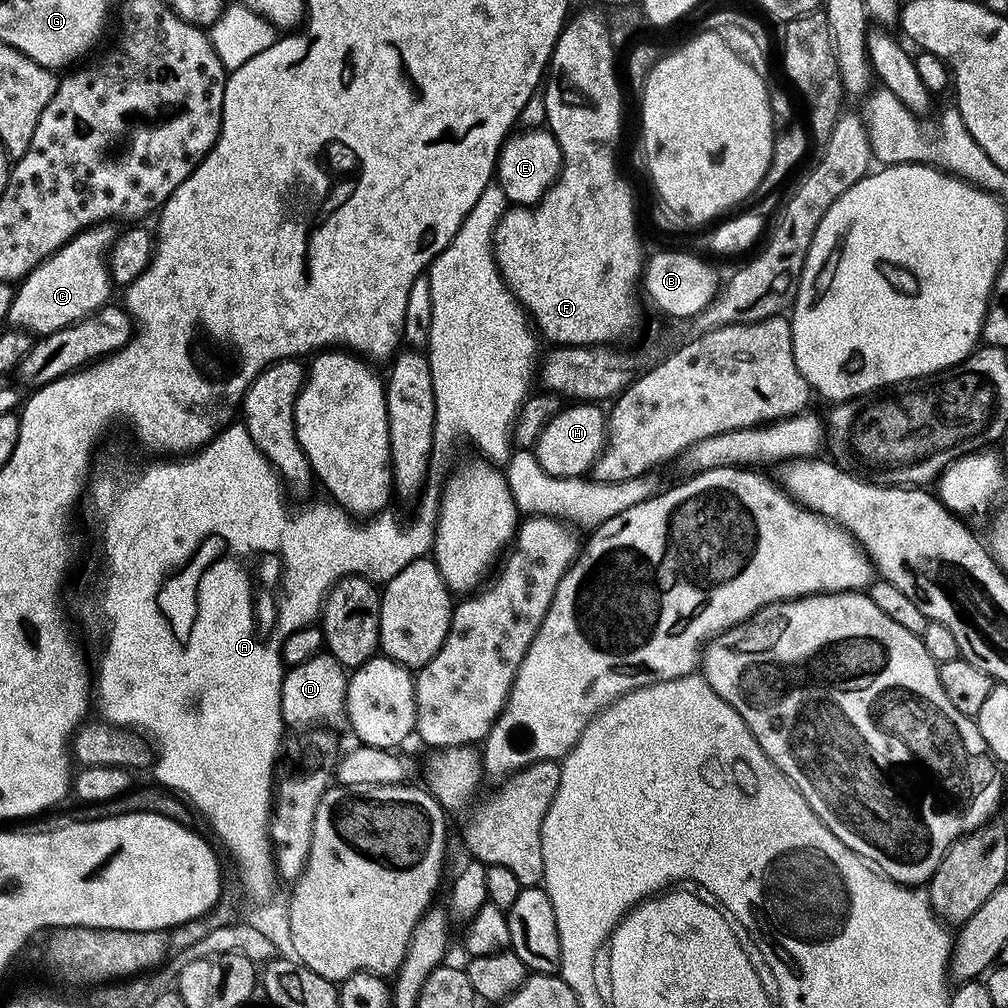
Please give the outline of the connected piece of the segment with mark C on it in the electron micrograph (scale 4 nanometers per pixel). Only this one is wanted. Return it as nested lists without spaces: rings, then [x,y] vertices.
[[[102,223],[73,236],[56,252],[36,265],[36,328],[40,336],[52,334],[85,319],[111,299],[111,274],[106,255],[112,242],[111,225]]]

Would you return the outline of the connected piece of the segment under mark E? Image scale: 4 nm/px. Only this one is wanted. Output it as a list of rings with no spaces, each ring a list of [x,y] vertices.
[[[547,127],[528,128],[525,132],[513,131],[504,137],[504,143],[500,146],[500,153],[496,156],[495,179],[500,189],[504,191],[509,205],[512,206],[534,206],[552,188],[554,181],[560,177],[560,167],[564,164],[564,155]]]

